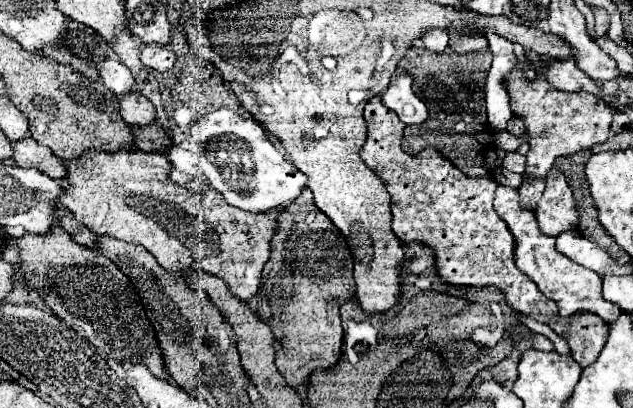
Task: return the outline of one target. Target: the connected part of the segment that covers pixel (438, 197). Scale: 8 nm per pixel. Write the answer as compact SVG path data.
M408 74L396 76L388 84L386 92L382 92L380 98L374 96L364 108L368 134L364 146L360 148L360 158L370 170L376 172L390 194L390 210L394 216L392 230L402 242L416 240L428 244L436 252L436 268L444 282L456 286L496 286L502 290L506 304L512 306L512 310L548 324L558 336L562 336L578 364L592 364L604 348L608 324L590 312L582 312L574 318L560 318L556 302L540 294L536 284L516 270L512 234L508 226L504 226L504 220L500 220L500 216L492 210L496 182L492 178L468 178L432 146L422 150L418 156L408 156L402 152L400 146L405 124L422 124L426 118L428 108L412 92L412 78Z

